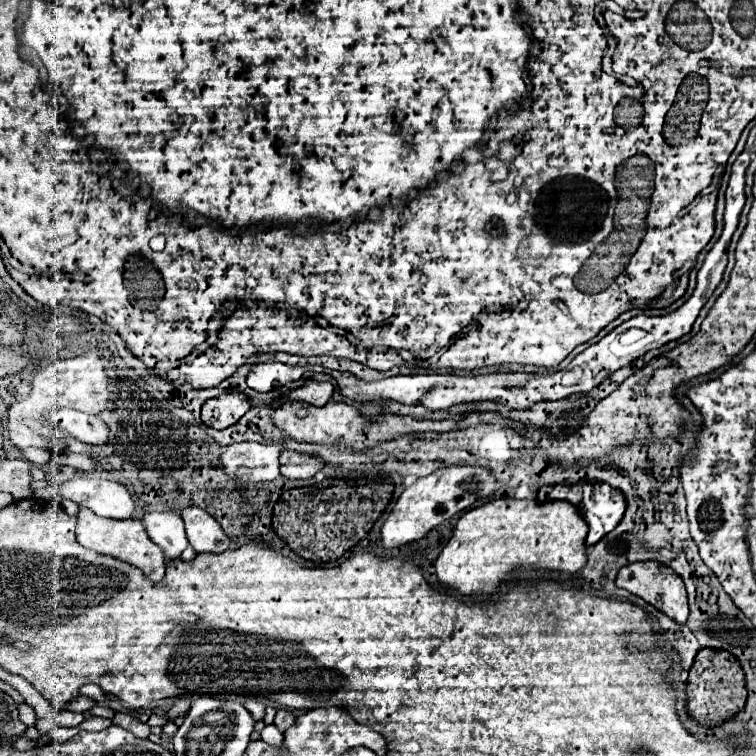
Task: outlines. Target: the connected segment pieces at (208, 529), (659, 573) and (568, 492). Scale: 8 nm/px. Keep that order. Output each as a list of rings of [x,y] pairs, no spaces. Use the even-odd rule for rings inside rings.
[[[186,507],[182,511],[190,547],[196,553],[222,553],[228,549],[230,539],[224,535],[218,521],[200,507]]]
[[[636,561],[632,565],[622,567],[618,571],[618,577],[616,577],[616,587],[626,589],[632,595],[638,595],[640,599],[648,601],[650,605],[654,605],[656,609],[660,609],[668,617],[676,619],[678,623],[688,621],[690,611],[688,611],[688,599],[686,599],[684,581],[680,579],[680,575],[676,571],[672,571],[668,565],[664,565],[660,561]]]
[[[580,483],[580,485],[552,485],[552,487],[544,487],[538,491],[538,497],[536,497],[540,503],[546,503],[546,501],[568,501],[572,505],[576,505],[576,509],[582,511],[582,517],[584,521],[588,523],[590,527],[590,533],[586,537],[586,545],[592,547],[596,545],[602,537],[606,537],[622,519],[624,511],[626,511],[626,501],[624,501],[624,495],[622,491],[618,489],[612,489],[604,483],[596,483],[596,485],[590,485],[590,483]]]

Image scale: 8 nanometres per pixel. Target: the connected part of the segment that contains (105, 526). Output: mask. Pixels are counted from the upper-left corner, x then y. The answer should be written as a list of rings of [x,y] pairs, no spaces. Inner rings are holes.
[[[80,509],[78,511],[78,527],[76,527],[76,537],[78,543],[86,549],[92,549],[96,553],[102,555],[110,555],[114,559],[120,559],[124,563],[130,563],[134,567],[138,567],[150,581],[158,583],[164,577],[164,569],[166,569],[166,559],[164,553],[160,551],[158,545],[154,545],[140,519],[128,519],[128,521],[116,521],[116,519],[106,519],[106,517],[98,517],[94,511],[88,509]]]

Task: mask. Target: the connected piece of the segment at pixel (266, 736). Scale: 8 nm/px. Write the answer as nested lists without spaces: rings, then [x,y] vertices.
[[[270,723],[262,729],[262,739],[270,745],[280,745],[282,743],[282,733],[278,731],[278,727],[274,723]]]

